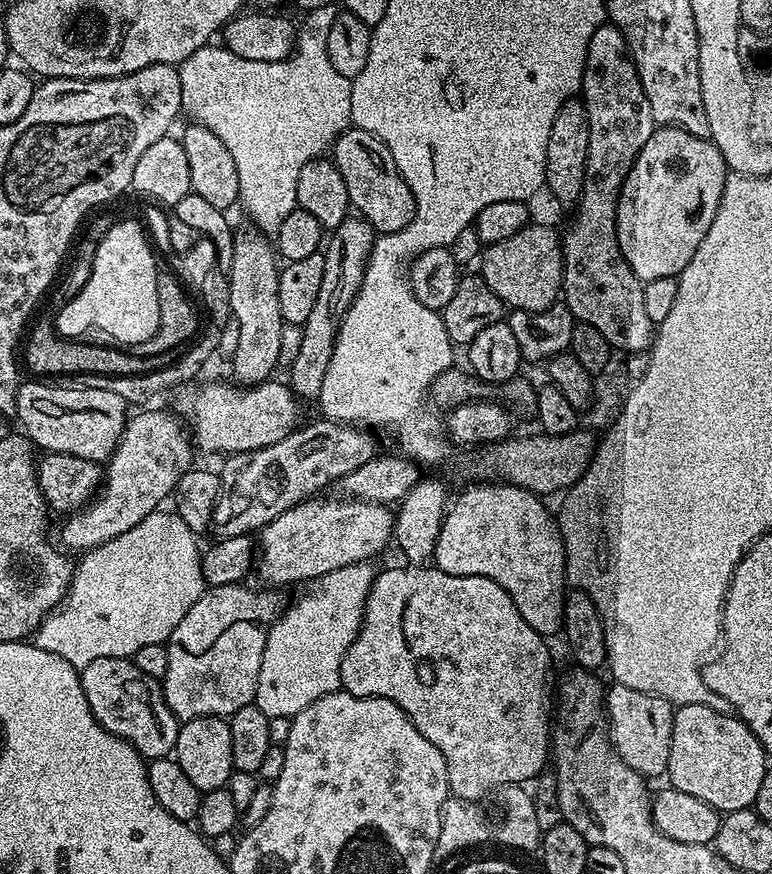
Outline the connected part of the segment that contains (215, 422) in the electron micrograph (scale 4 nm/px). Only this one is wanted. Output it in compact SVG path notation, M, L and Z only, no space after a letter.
M273 378L271 380L264 381L263 384L254 384L251 386L237 386L235 383L232 383L233 385L204 384L201 386L201 388L196 388L197 386L184 386L175 393L174 399L176 399L177 408L175 408L175 411L179 413L179 415L186 421L187 427L190 429L191 439L194 441L195 447L199 449L199 451L201 448L201 450L204 452L224 452L223 454L231 454L234 452L253 452L262 446L274 446L274 442L282 442L282 438L286 438L288 435L290 435L290 433L296 431L298 425L301 423L301 401L298 399L297 395L292 391L291 387L289 387L287 383L279 384L278 380L279 379Z

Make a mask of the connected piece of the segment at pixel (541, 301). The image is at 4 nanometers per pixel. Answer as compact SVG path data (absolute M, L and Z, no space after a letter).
M532 222L513 237L487 245L479 264L480 275L507 307L527 312L548 309L557 301L563 283L562 238L552 227Z

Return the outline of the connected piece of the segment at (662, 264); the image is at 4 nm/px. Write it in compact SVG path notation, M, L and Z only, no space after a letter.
M657 127L646 146L637 154L618 198L616 207L616 237L626 262L641 282L654 278L679 277L680 271L694 258L694 250L702 246L710 222L720 205L724 183L730 169L711 139L703 140L681 128Z

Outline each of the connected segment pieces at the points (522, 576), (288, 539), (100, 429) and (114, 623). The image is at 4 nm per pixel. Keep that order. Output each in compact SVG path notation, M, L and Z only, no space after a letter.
M476 482L457 498L451 501L450 507L445 511L441 522L441 532L438 534L437 546L434 555L435 567L441 568L446 574L458 574L459 576L485 576L494 582L498 582L498 586L502 586L502 590L506 590L510 594L510 598L514 602L514 606L518 606L518 614L522 614L522 618L526 618L526 622L530 622L530 626L534 626L534 630L545 638L551 638L552 635L559 633L564 626L564 598L566 595L566 573L564 571L564 539L560 537L560 525L548 513L548 508L543 504L541 497L537 493L519 488L513 484L503 482Z
M309 498L294 505L286 514L278 514L274 522L270 522L258 532L258 572L265 580L265 585L296 584L299 580L315 582L321 576L330 574L339 568L351 564L362 564L371 561L388 542L393 539L394 512L391 507L365 500L351 498L335 498L336 500L320 500L324 498Z
M36 382L40 384L21 383L16 390L16 420L24 429L23 435L37 449L44 448L45 453L61 452L74 454L78 458L86 458L97 462L104 462L112 455L124 433L124 425L130 419L129 405L124 403L118 394L110 390L87 388L86 390L62 390L51 382Z
M164 511L151 512L149 516L142 518L142 522L138 522L138 526L126 530L126 534L118 534L118 538L97 548L91 548L90 551L79 557L80 564L78 560L72 573L72 581L68 583L68 593L64 595L59 606L35 630L34 643L36 647L46 650L50 654L58 654L58 658L70 662L73 668L79 670L90 666L90 662L94 662L94 658L118 658L119 656L131 658L135 652L142 650L142 646L154 646L167 642L174 626L178 626L178 622L182 622L182 618L186 618L190 606L194 606L194 602L198 602L198 598L206 590L206 581L202 574L202 548L196 545L197 533L192 532L190 526L186 526L186 522L182 522L180 516L171 511L168 511L169 513Z

